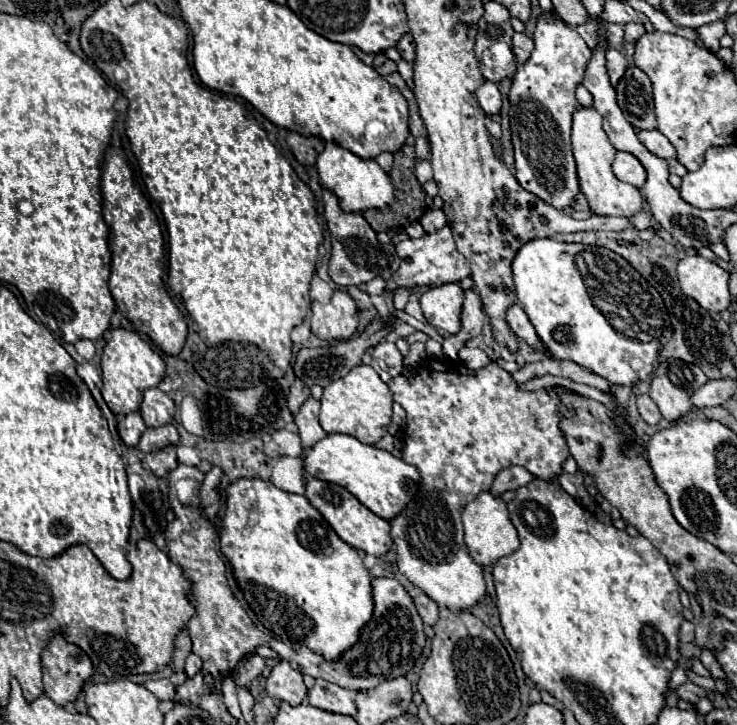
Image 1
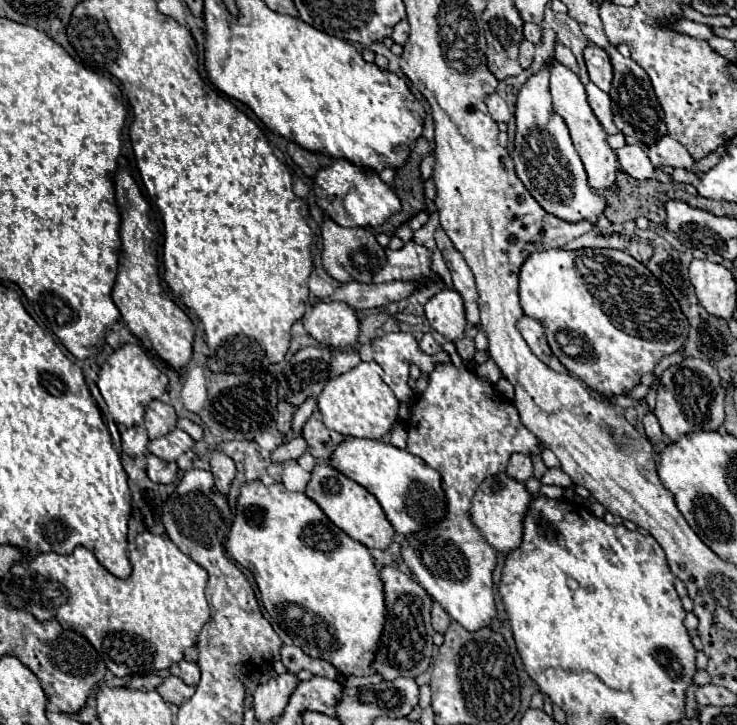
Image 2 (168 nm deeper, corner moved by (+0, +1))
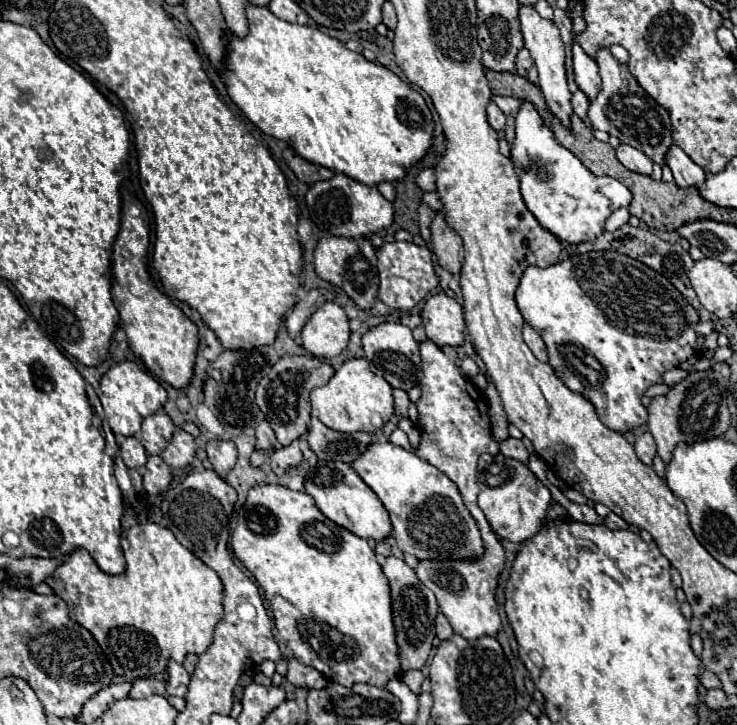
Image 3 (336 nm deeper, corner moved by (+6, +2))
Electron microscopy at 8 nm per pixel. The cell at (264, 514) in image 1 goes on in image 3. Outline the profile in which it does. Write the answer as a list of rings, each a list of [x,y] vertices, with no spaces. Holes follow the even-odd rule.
[[[283,485],[251,487],[231,535],[231,549],[259,581],[273,611],[275,627],[299,663],[317,669],[323,677],[343,687],[353,687],[355,683],[385,687],[389,679],[401,677],[389,581],[373,549],[365,539],[329,521],[307,493],[291,491]]]

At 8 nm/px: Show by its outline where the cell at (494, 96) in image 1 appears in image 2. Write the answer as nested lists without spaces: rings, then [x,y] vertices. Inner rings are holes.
[[[491,94],[491,96],[487,98],[487,108],[489,108],[489,114],[493,116],[495,122],[509,122],[509,120],[511,120],[507,102],[505,102],[499,94]]]

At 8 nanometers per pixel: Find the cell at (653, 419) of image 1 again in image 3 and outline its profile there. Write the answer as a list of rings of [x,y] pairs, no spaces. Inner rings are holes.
[[[645,431],[643,435],[637,437],[635,441],[635,451],[637,451],[637,457],[645,463],[645,465],[651,465],[655,453],[657,453],[657,445],[655,445],[655,439],[649,431]]]

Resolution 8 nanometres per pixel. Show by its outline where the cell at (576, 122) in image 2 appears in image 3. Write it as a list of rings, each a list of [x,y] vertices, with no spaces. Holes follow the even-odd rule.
[[[521,7],[519,9],[519,19],[521,19],[521,33],[525,39],[525,47],[529,49],[537,69],[539,69],[539,87],[545,95],[545,103],[547,109],[561,121],[561,125],[571,131],[571,91],[567,85],[567,75],[565,75],[565,51],[563,51],[563,43],[559,39],[559,29],[555,27],[553,21],[541,19],[539,13],[535,11],[535,7]]]

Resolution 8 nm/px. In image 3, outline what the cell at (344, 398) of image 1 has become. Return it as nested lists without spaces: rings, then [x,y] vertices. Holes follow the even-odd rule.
[[[349,359],[345,361],[331,381],[323,387],[317,387],[311,391],[311,409],[317,419],[327,425],[333,431],[341,433],[375,433],[379,431],[389,417],[393,415],[393,395],[391,395],[391,385],[383,381],[383,377],[371,373],[369,365],[365,359]]]

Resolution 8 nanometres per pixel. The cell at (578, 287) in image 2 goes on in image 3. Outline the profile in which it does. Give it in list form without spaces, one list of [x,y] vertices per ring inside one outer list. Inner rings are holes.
[[[589,251],[589,253],[583,253],[583,255],[569,257],[565,261],[559,261],[555,265],[543,267],[543,269],[531,265],[531,267],[525,269],[525,273],[521,277],[521,283],[517,287],[515,299],[517,299],[517,307],[519,307],[519,311],[523,315],[523,319],[533,329],[537,329],[541,333],[541,337],[543,337],[543,341],[547,345],[547,351],[549,351],[549,365],[557,371],[557,375],[565,381],[565,385],[569,389],[581,393],[583,397],[587,397],[593,403],[599,419],[609,429],[615,429],[615,431],[621,431],[621,433],[625,433],[625,431],[629,431],[633,427],[639,427],[639,425],[643,425],[647,421],[647,409],[641,405],[641,397],[647,391],[647,387],[659,383],[661,375],[667,369],[673,369],[679,361],[701,353],[701,341],[695,337],[695,331],[693,331],[693,325],[699,321],[697,311],[685,301],[685,297],[663,275],[659,275],[657,271],[649,269],[647,265],[643,265],[643,263],[639,263],[639,261],[635,261],[635,259],[627,257],[627,255],[621,255],[617,251]]]

